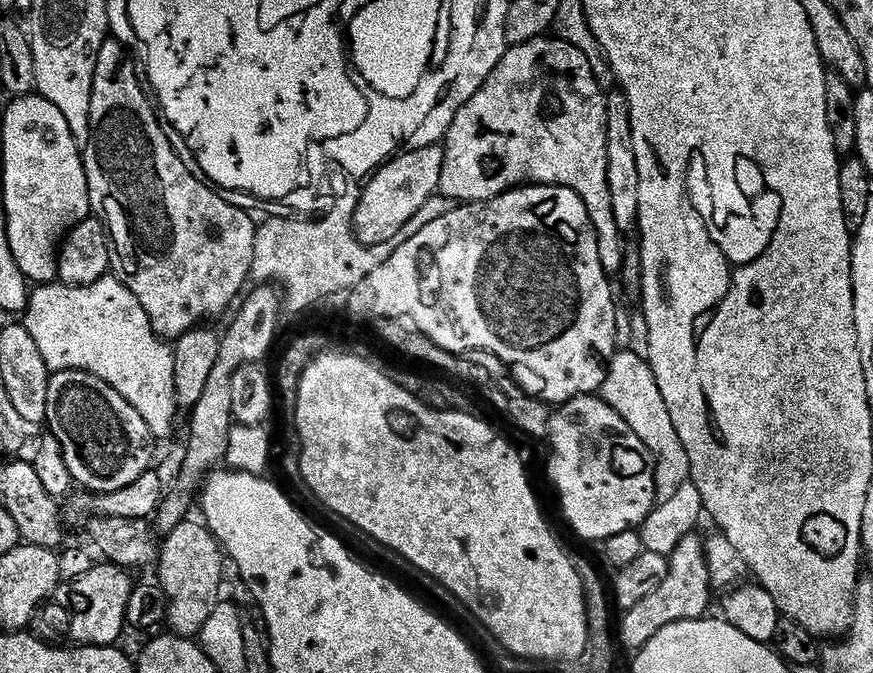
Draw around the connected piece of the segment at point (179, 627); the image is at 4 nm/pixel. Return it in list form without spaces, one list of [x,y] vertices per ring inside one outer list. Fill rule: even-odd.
[[[199,519],[183,520],[174,530],[163,537],[158,557],[160,579],[158,585],[168,599],[166,624],[178,636],[199,637],[206,618],[214,614],[217,604],[221,603],[220,583],[224,580],[226,556],[216,537]]]

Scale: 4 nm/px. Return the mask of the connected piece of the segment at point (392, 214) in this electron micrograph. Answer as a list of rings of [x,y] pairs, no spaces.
[[[431,144],[425,148],[413,148],[413,152],[401,151],[391,157],[363,185],[358,206],[352,212],[352,235],[359,244],[392,244],[401,235],[399,232],[427,206],[428,199],[439,193],[443,147]]]

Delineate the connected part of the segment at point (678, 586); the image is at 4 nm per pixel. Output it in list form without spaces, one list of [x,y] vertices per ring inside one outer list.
[[[693,534],[682,538],[682,542],[668,556],[668,573],[662,581],[662,586],[654,590],[654,594],[649,594],[647,598],[642,598],[638,606],[627,609],[623,613],[624,621],[618,624],[618,640],[631,650],[639,650],[658,634],[658,630],[666,630],[674,622],[683,620],[699,620],[705,615],[708,603],[712,600],[714,589],[710,570],[706,562],[704,553],[705,541],[699,540],[699,535]]]

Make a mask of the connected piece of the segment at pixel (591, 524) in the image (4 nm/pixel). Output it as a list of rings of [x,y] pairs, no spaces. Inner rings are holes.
[[[599,395],[579,396],[559,405],[551,413],[546,442],[552,447],[548,456],[548,476],[560,495],[560,508],[568,524],[584,540],[609,540],[614,534],[631,532],[641,524],[658,503],[658,468],[652,453],[628,423]]]

